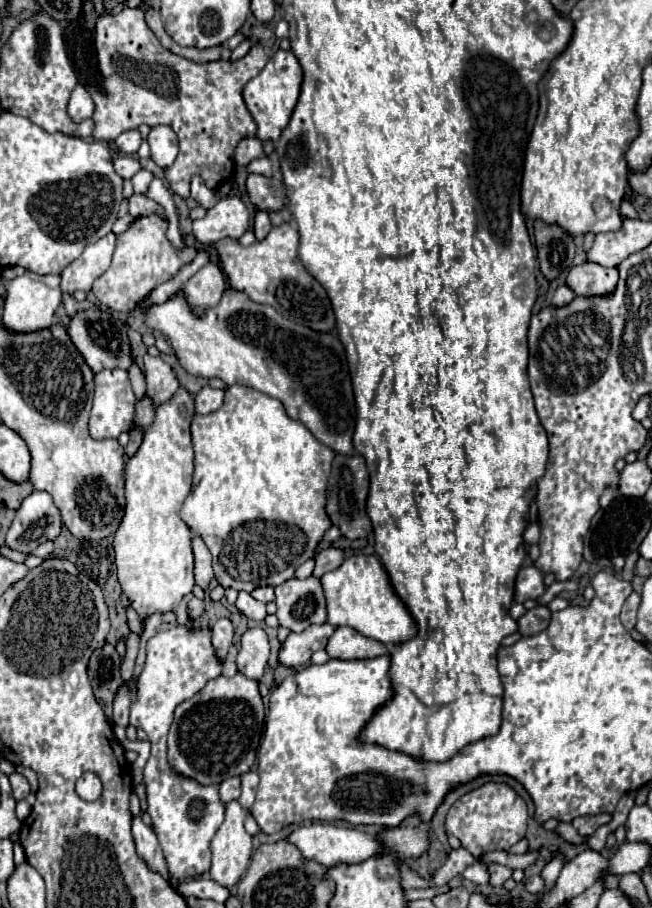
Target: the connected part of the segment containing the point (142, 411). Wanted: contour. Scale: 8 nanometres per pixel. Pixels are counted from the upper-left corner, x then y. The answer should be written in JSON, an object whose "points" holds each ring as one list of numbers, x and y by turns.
{"points":[[143,397,135,407,137,407,137,409,135,409,135,425,137,425,139,429,149,427,149,425,151,425,151,419,153,419,153,415,155,415,155,407,153,407,151,399,149,399,149,397]]}

